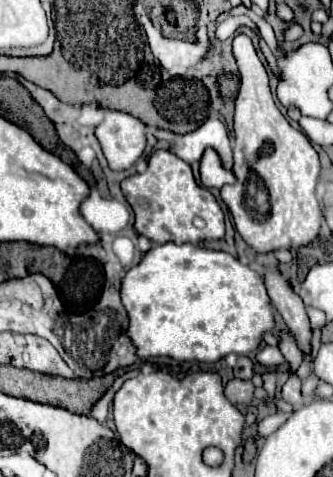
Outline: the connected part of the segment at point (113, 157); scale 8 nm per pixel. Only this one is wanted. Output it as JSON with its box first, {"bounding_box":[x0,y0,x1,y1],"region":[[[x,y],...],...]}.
{"bounding_box":[96,110,146,170],"region":[[[106,110],[104,120],[96,128],[96,136],[112,170],[128,170],[142,156],[146,148],[144,128],[138,118],[126,112]]]}

